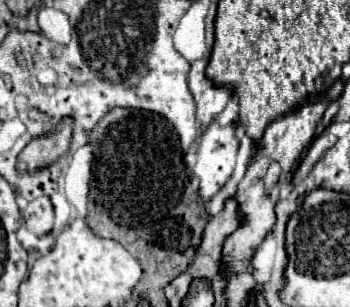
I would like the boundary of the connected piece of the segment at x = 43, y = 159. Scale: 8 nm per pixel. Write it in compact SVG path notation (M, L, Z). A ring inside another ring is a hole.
M62 119L62 123L56 123L50 135L34 137L18 155L18 159L28 165L28 171L42 165L50 165L52 161L58 159L58 155L68 151L70 141L72 141L72 123L70 119Z

